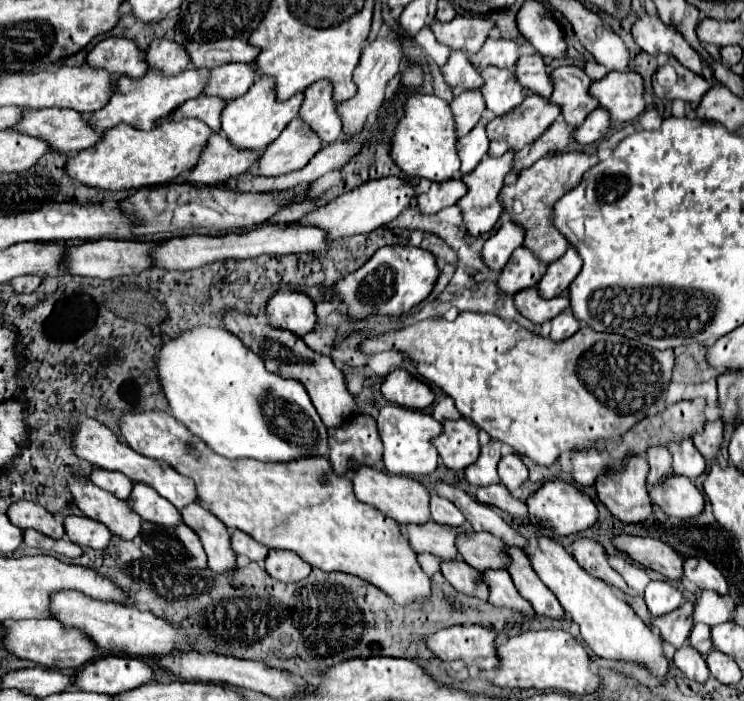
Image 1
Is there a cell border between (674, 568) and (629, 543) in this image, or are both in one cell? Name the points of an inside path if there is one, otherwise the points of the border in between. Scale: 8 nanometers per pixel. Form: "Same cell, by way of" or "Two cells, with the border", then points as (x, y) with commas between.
Same cell, by way of (652, 555)

